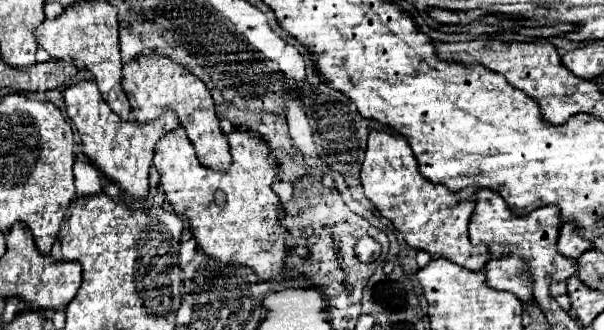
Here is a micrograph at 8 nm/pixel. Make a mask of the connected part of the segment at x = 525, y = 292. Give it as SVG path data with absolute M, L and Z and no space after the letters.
M507 254L501 258L491 258L483 268L487 280L485 284L491 288L513 292L519 300L527 302L533 300L529 274L525 272L525 266L521 264L521 258L515 254Z

